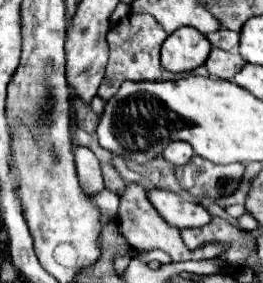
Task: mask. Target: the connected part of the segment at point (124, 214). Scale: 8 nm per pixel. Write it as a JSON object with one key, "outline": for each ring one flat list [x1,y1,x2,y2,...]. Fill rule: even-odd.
{"outline":[[131,183,127,185,127,191,121,195,121,205,119,205,119,231,121,235,127,239,127,243,141,253,153,251,153,249,163,249,165,253,171,255,173,261,189,261,189,259,213,259,217,255,221,255,221,251,225,251,223,243,205,243,203,247,191,251,185,247,179,229,171,227,169,223,165,223,165,219,161,219,161,215,157,215,157,211,151,207,149,199,147,199,147,191,137,185]]}

